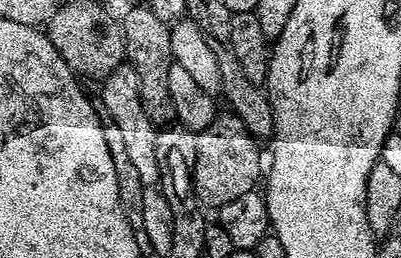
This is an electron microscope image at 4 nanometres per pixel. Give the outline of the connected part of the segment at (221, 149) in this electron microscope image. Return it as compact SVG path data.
M231 113L217 114L214 120L205 131L198 134L198 153L194 157L192 164L192 184L196 187L196 196L201 204L209 208L218 209L234 197L242 197L242 193L257 190L258 184L262 179L262 163L260 167L260 147L261 144L249 133L246 125L237 115Z

